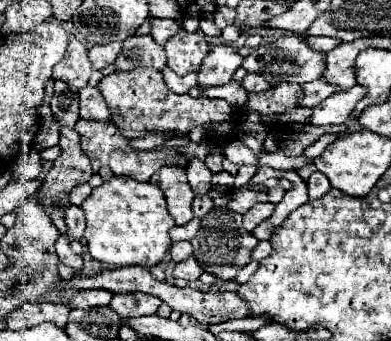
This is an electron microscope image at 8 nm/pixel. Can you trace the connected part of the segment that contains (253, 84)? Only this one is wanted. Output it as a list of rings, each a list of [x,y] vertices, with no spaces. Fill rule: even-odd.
[[[247,73],[241,85],[243,85],[243,89],[247,93],[263,93],[263,91],[267,91],[269,83],[261,75],[257,75],[257,73]]]

